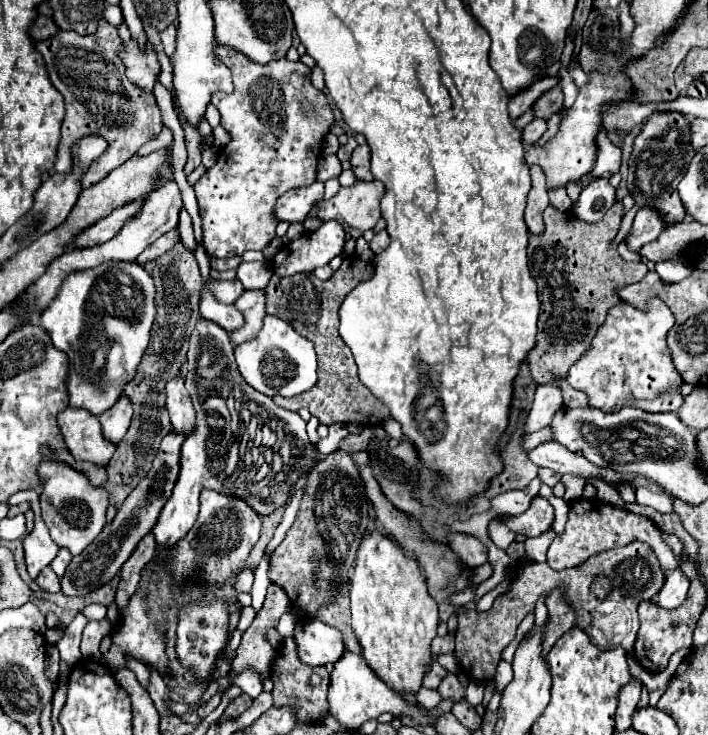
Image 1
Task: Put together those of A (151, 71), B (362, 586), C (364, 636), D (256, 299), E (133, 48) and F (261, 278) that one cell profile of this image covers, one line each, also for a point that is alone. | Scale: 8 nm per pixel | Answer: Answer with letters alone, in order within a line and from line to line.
A E
B C
D
F

